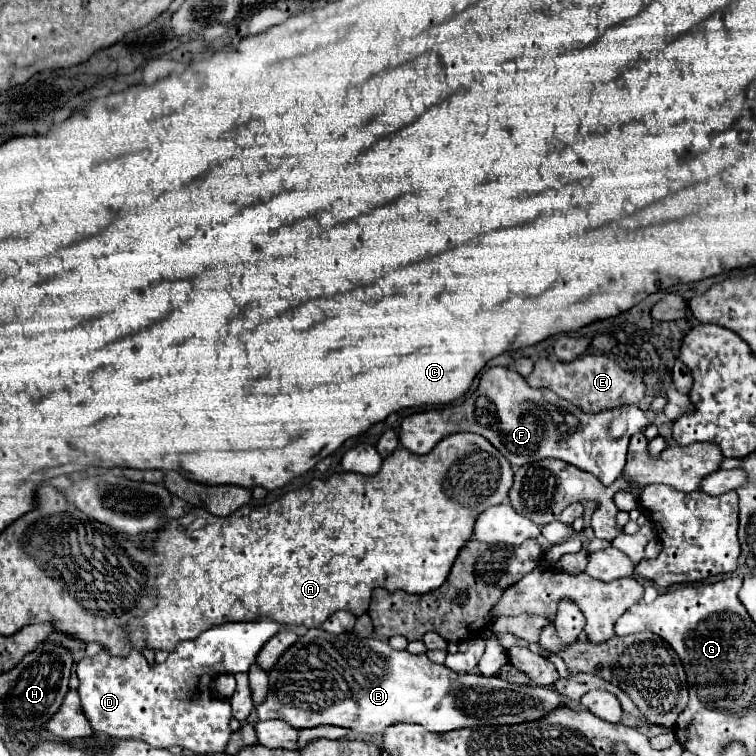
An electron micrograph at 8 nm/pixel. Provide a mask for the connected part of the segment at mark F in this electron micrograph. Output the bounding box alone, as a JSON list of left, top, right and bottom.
[399,367,655,483]

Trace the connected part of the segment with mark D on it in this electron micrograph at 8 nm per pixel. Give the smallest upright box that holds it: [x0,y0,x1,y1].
[77,621,281,753]

